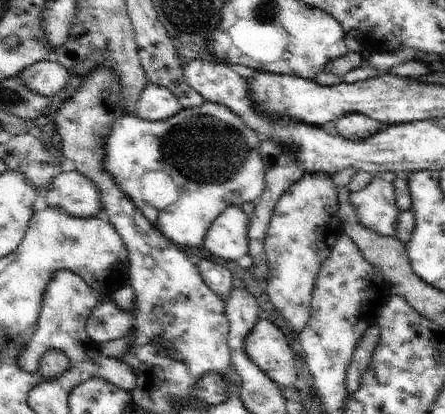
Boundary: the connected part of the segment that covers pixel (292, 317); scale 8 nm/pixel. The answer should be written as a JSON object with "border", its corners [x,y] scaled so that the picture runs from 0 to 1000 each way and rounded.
{"border":[[[735,420],[683,425],[627,478],[596,570],[604,674],[589,681],[613,739],[674,804],[697,773],[699,710],[724,643],[766,563],[760,459]]]}

